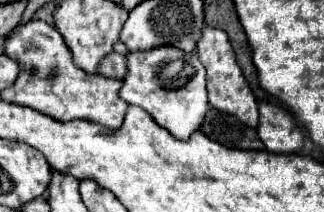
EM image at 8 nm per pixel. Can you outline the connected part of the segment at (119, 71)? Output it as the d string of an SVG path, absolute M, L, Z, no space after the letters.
M116 52L108 54L108 60L104 60L100 66L100 74L108 76L108 78L122 80L126 76L126 56L116 54Z

